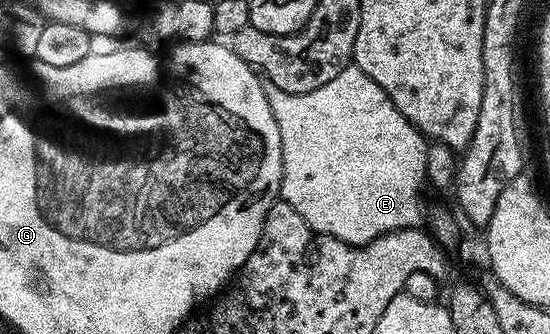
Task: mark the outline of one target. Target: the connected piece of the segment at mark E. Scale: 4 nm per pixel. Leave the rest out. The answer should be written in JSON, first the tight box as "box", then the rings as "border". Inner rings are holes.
{"box":[266,63,427,245],"border":[[[351,63],[336,75],[336,79],[316,87],[316,91],[307,93],[285,93],[279,89],[267,88],[266,98],[272,107],[272,115],[276,119],[276,127],[280,127],[280,143],[282,144],[282,187],[281,200],[287,201],[307,223],[318,233],[332,235],[349,245],[366,245],[372,239],[376,239],[385,233],[391,233],[397,229],[417,229],[424,221],[424,205],[422,209],[422,185],[426,181],[426,146],[427,138],[423,137],[420,130],[408,120],[388,99],[386,92],[380,88],[364,71]]]}

